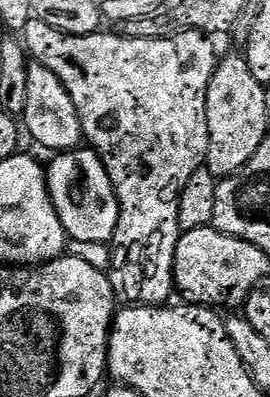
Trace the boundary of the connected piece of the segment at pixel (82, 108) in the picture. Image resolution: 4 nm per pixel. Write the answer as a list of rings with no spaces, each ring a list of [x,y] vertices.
[[[33,16],[23,30],[22,42],[27,53],[35,61],[37,58],[47,73],[56,74],[68,90],[81,120],[83,137],[104,161],[116,189],[120,220],[111,240],[112,286],[125,303],[165,305],[176,288],[174,258],[182,233],[178,220],[180,193],[208,157],[206,100],[218,61],[216,46],[212,43],[215,41],[198,30],[176,32],[154,40],[123,38],[111,32],[74,36],[58,32],[41,18]]]

